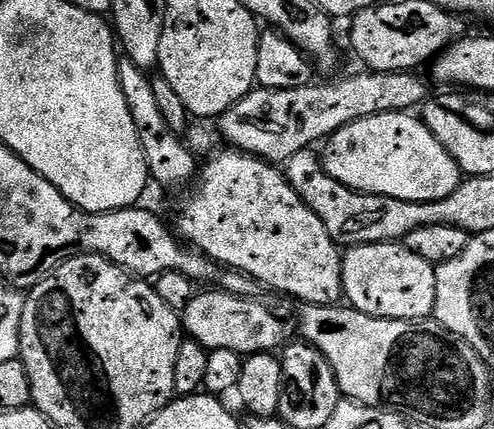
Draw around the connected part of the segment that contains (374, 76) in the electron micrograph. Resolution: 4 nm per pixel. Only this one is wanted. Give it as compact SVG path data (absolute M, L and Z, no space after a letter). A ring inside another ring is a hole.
M361 70L358 76L349 76L346 80L333 80L330 84L314 82L305 88L295 90L271 90L260 86L241 99L231 110L227 110L219 118L220 139L230 148L236 148L248 152L251 156L257 156L260 160L270 162L288 162L291 157L300 152L312 149L313 143L324 142L329 137L347 126L351 122L359 122L363 118L371 118L375 114L387 114L388 112L409 112L413 107L424 105L430 99L431 93L423 81L417 77L416 71L408 72L374 72Z

